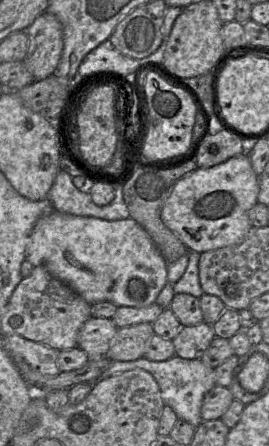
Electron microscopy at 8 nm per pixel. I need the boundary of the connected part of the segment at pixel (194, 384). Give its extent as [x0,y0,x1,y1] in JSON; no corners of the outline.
[100,355,216,428]

